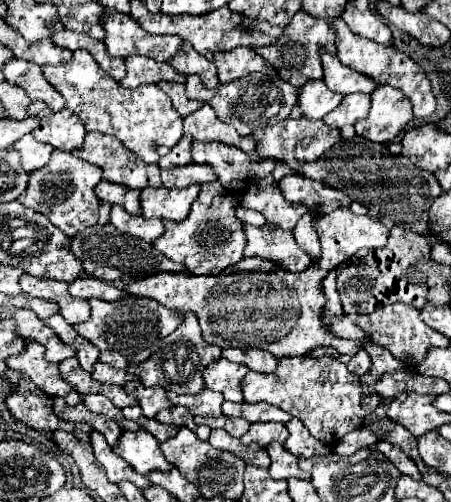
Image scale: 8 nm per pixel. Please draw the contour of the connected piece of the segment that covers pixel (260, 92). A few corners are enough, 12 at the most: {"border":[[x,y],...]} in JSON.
{"border":[[250,74],[208,90],[186,76],[186,96],[208,102],[242,136],[290,116],[296,88]]}

